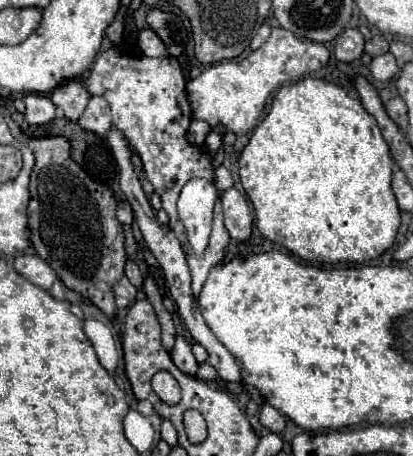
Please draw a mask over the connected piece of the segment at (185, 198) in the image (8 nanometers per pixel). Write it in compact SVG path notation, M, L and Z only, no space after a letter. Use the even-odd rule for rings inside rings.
M203 178L189 180L177 200L179 220L185 226L187 240L197 256L203 256L209 234L211 234L211 214L217 200L217 188L213 182Z

